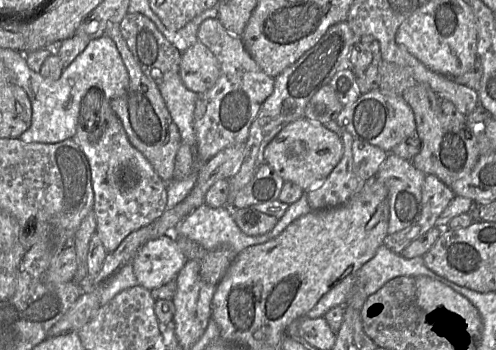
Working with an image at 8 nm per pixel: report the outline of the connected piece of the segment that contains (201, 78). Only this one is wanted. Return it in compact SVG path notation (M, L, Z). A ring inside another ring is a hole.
M197 41L182 53L179 75L187 89L201 94L218 80L220 65L215 55Z

